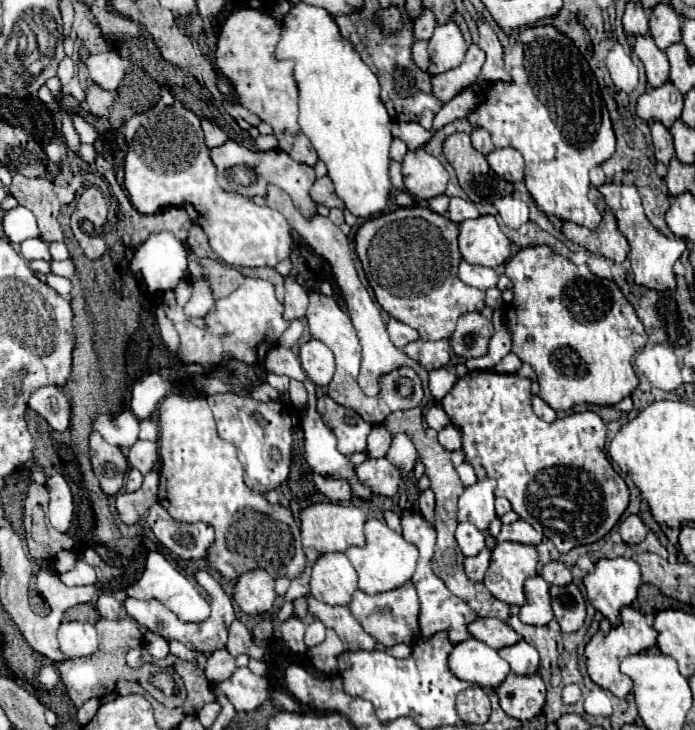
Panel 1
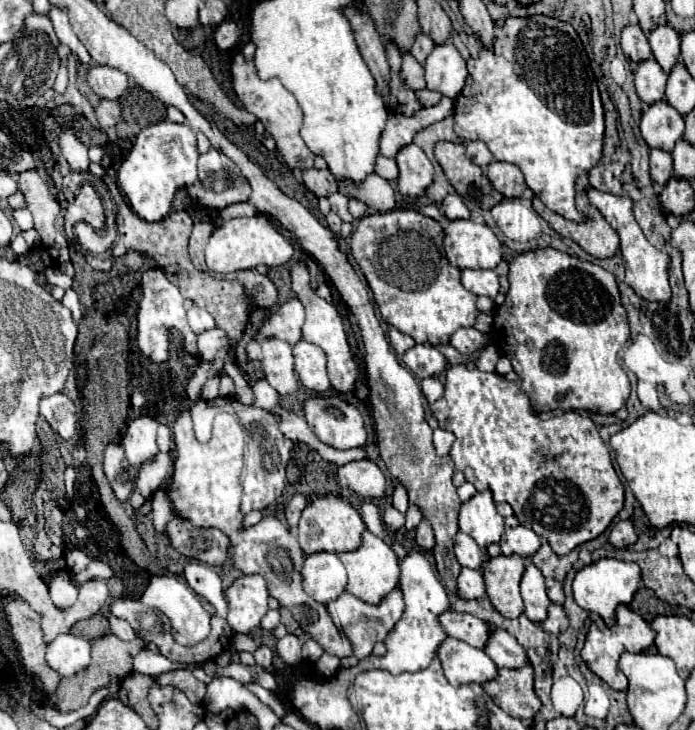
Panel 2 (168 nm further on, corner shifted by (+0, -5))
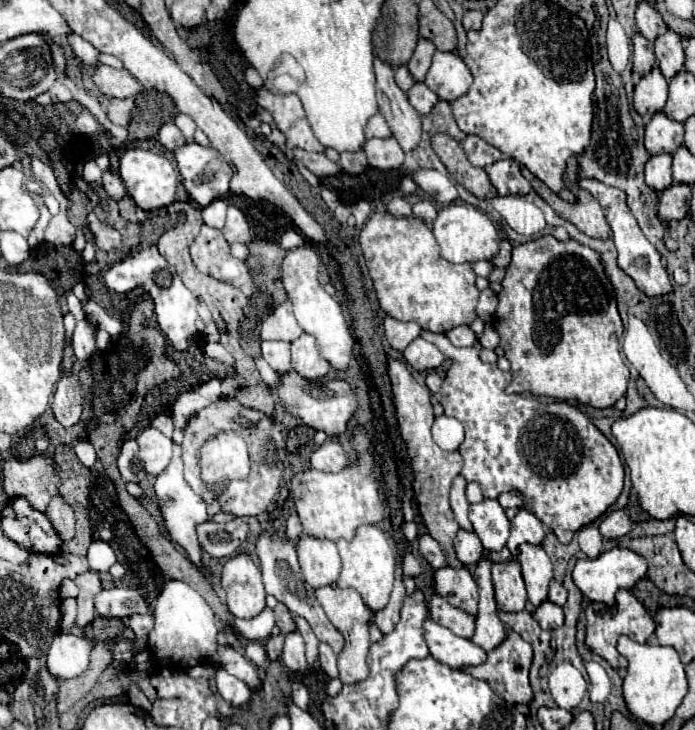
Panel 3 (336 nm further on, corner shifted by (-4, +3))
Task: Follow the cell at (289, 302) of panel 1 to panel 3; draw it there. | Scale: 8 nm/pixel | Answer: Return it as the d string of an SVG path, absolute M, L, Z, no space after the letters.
M291 301L281 303L281 305L261 323L261 339L263 339L263 341L267 341L267 339L279 339L279 341L291 343L291 341L297 339L299 335L303 335L303 329L301 329L299 323L295 321Z

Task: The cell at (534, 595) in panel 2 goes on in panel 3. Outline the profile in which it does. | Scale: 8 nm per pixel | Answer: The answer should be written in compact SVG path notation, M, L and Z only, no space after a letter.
M529 543L519 547L517 563L521 565L529 601L535 607L539 607L547 599L549 581L553 579L553 563L541 545L529 545Z

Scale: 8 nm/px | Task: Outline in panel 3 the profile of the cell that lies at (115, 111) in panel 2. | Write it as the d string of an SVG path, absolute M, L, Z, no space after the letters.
M111 99L111 101L109 101L107 115L109 115L109 119L111 119L113 123L127 127L129 121L131 121L131 111L133 111L133 107L135 107L133 99Z

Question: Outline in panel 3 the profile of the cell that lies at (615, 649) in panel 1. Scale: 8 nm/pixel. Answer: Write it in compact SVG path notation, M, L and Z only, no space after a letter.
M627 589L617 591L617 609L615 609L615 613L605 603L589 603L587 609L585 609L585 619L587 619L587 639L585 639L587 647L595 655L609 661L609 665L613 669L625 669L627 667L627 659L621 657L617 653L617 649L615 649L619 635L627 635L637 643L645 643L649 639L649 635L653 635L653 631L657 627L657 623L651 619L647 609Z

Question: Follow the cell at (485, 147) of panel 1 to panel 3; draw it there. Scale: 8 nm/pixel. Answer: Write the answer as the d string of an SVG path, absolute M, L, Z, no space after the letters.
M467 135L467 139L463 141L463 149L465 149L465 153L467 153L469 163L471 163L473 167L483 167L483 169L503 157L503 153L501 153L497 147L485 143L485 141L483 141L481 137L477 137L477 135Z

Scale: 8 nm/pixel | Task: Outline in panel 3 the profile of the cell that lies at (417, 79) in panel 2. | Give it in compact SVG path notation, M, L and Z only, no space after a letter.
M401 65L401 67L395 71L395 81L397 81L397 85L399 85L403 91L409 91L409 89L413 87L413 83L415 83L405 65Z

